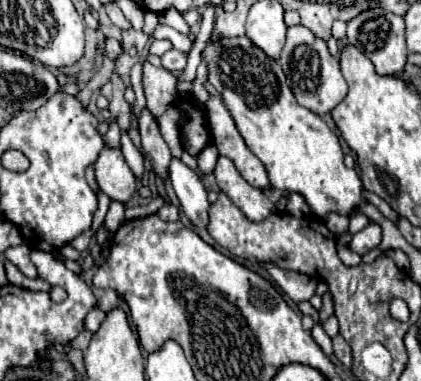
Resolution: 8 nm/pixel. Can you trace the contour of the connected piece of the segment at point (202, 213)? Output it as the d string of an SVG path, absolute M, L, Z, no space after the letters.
M173 158L169 166L169 180L181 202L181 210L185 212L189 222L197 228L207 228L209 202L207 202L207 192L203 188L199 174L191 170L189 166L185 166L181 160Z

